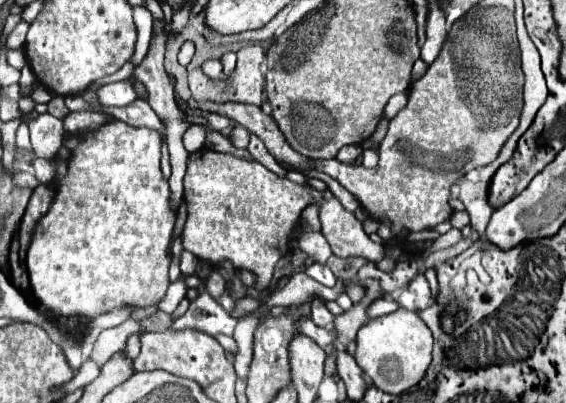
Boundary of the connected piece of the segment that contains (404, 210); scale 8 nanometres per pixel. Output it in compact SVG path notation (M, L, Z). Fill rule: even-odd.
M451 41L443 45L439 57L429 65L425 77L415 81L409 89L409 103L403 111L399 111L395 119L391 119L387 137L381 143L379 165L373 169L351 167L347 163L339 163L337 159L309 159L297 153L283 137L275 119L271 115L265 115L261 107L213 101L193 105L237 121L249 133L257 135L277 161L287 163L299 171L315 169L331 175L361 201L361 205L373 219L391 219L391 229L395 235L403 227L407 227L409 231L421 231L447 221L451 217L451 207L447 203L451 183L463 177L467 171L491 163L507 137L519 125L515 117L507 117L507 121L483 121L483 117L479 117L479 113L475 113L475 109L471 109L471 105L463 101L463 93L459 93L459 81L455 81L455 53L451 53ZM465 151L469 153L467 159L449 159L451 155Z

